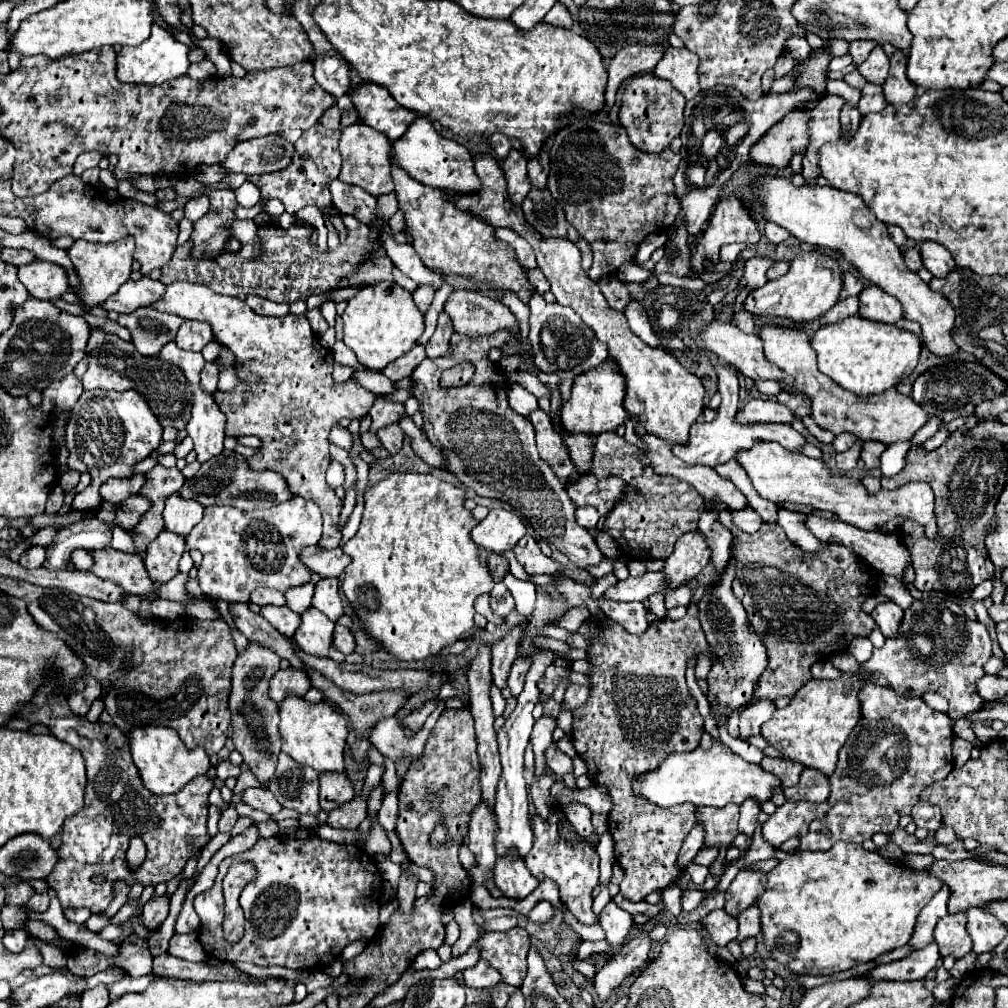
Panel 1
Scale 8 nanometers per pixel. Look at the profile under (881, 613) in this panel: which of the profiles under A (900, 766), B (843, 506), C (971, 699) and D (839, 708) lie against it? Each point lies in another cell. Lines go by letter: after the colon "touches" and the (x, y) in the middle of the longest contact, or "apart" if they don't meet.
A: apart
B: apart
C: touches (899, 628)
D: apart

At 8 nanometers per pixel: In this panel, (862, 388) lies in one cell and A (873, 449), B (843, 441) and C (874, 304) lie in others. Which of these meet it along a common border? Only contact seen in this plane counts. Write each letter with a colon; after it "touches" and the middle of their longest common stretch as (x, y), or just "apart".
A: apart
B: apart
C: touches (875, 321)

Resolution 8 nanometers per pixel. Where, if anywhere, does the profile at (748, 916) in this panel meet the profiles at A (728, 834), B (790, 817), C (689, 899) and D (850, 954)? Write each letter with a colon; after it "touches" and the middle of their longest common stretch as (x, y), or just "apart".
A: apart
B: apart
C: apart
D: touches (759, 917)

